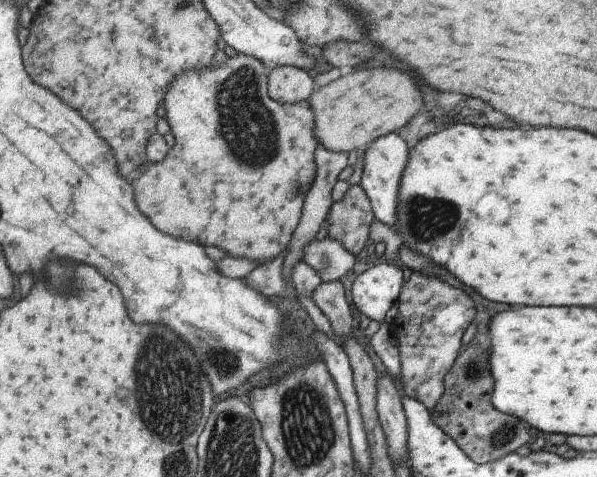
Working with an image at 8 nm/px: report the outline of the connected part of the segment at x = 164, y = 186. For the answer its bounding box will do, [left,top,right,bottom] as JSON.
[132,52,317,263]

